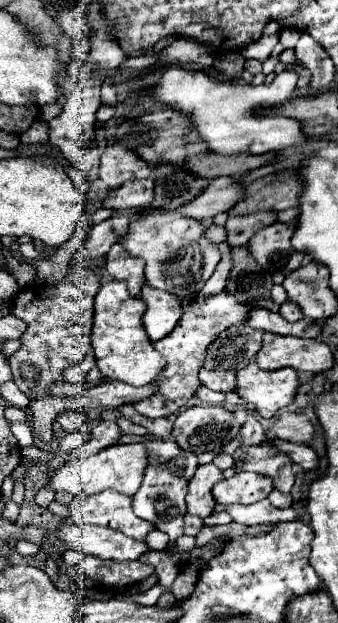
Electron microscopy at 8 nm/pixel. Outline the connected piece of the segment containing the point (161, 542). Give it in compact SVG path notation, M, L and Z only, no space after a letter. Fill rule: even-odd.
M152 530L152 532L144 538L144 542L148 544L150 550L164 550L164 548L168 546L168 536L166 536L164 532L160 532L160 530Z

